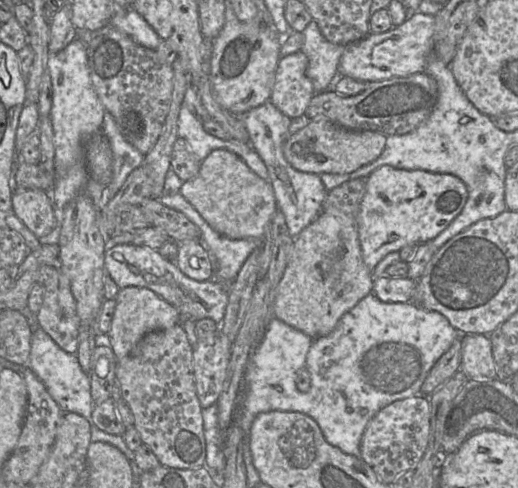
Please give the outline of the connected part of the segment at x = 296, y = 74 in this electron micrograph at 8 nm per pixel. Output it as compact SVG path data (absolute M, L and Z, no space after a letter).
M302 51L280 58L278 61L274 83L269 101L285 116L294 119L305 114L315 94L312 81L307 77L308 59Z

